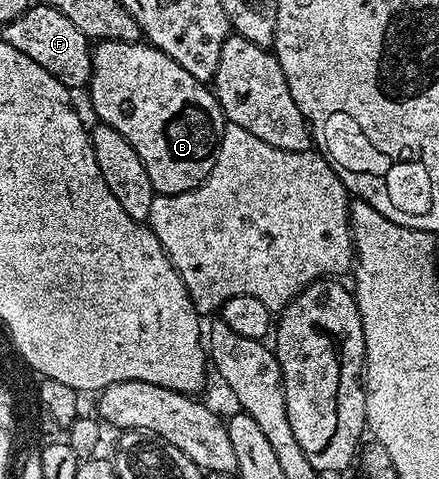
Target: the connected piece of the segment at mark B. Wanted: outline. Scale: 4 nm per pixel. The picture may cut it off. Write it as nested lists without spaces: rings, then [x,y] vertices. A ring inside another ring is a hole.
[[[144,41],[97,42],[86,94],[92,98],[95,118],[118,129],[134,145],[134,153],[138,153],[155,194],[186,193],[214,169],[226,122],[215,90],[208,83],[190,77],[178,61],[157,47]]]

